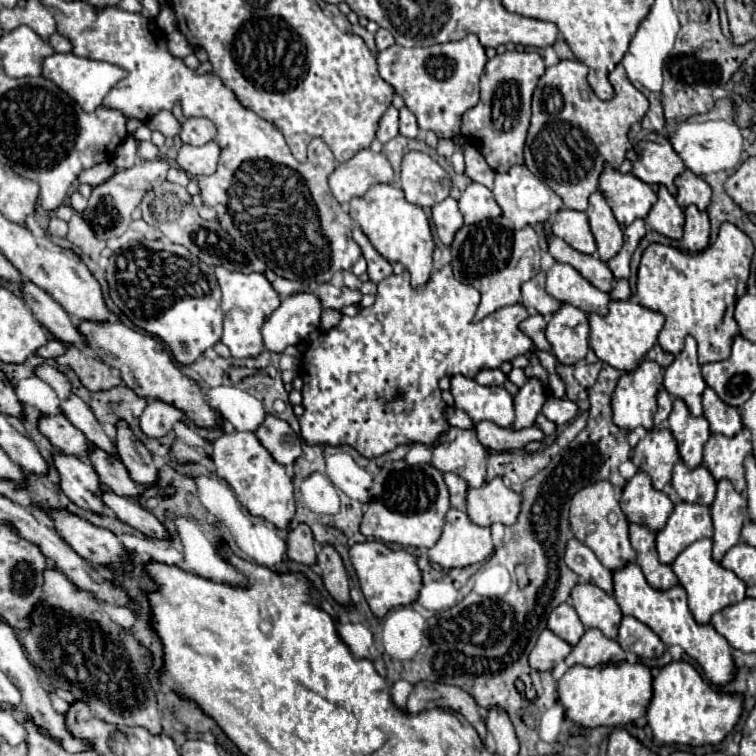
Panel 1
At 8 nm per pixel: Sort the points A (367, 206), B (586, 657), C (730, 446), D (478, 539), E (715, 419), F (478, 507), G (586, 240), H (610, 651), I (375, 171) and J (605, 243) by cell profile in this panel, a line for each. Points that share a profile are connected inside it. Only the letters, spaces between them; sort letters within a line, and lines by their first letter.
A
B H
C
D
E
F
G
I
J

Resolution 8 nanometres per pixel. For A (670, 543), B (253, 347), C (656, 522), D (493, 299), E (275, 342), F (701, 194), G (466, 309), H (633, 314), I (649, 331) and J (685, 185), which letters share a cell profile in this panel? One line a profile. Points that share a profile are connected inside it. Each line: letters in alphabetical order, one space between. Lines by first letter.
A
B
C
D
E
F J
G
H I

